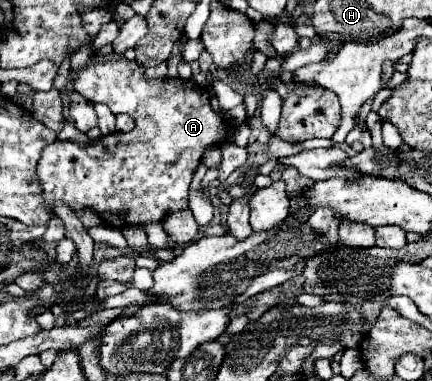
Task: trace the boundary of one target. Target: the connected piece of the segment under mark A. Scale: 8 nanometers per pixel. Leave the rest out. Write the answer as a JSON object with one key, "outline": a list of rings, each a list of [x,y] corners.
{"outline":[[[115,57],[115,59],[97,59],[89,61],[75,77],[75,91],[87,97],[89,101],[105,103],[113,109],[113,113],[127,113],[135,117],[137,127],[129,133],[111,133],[103,139],[97,139],[91,145],[77,145],[71,141],[55,141],[45,147],[41,153],[37,175],[43,183],[45,203],[51,207],[53,201],[65,201],[73,211],[95,209],[105,223],[111,227],[127,227],[127,225],[147,225],[159,223],[169,211],[187,209],[189,199],[189,183],[201,161],[201,155],[207,147],[217,145],[221,139],[233,135],[231,121],[219,117],[211,109],[211,95],[205,87],[197,85],[191,79],[145,79],[145,69],[135,61]]]}

